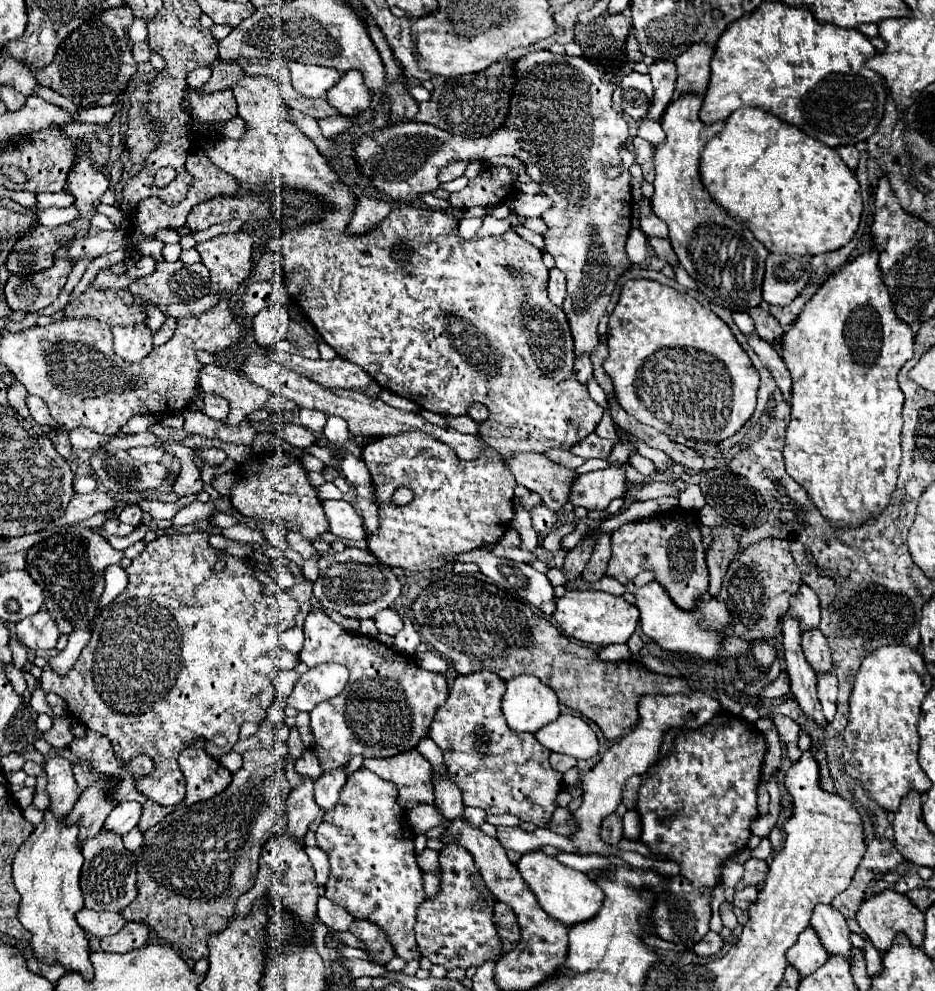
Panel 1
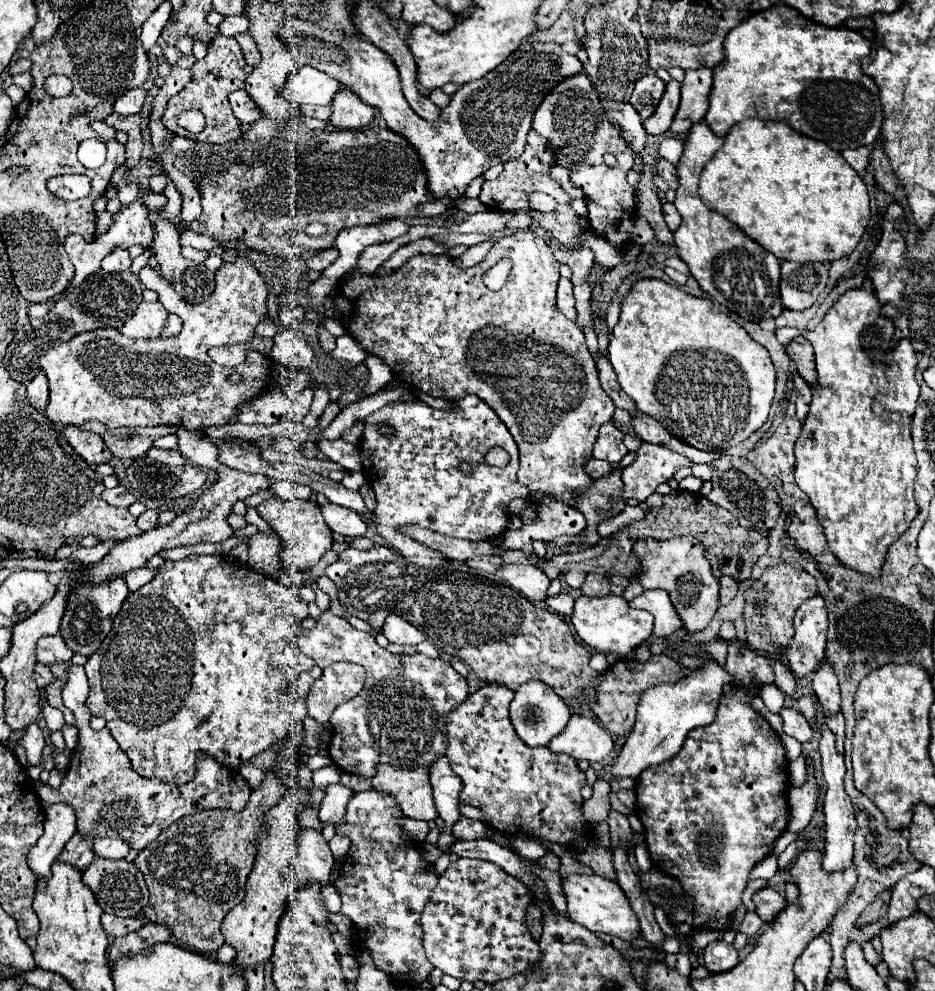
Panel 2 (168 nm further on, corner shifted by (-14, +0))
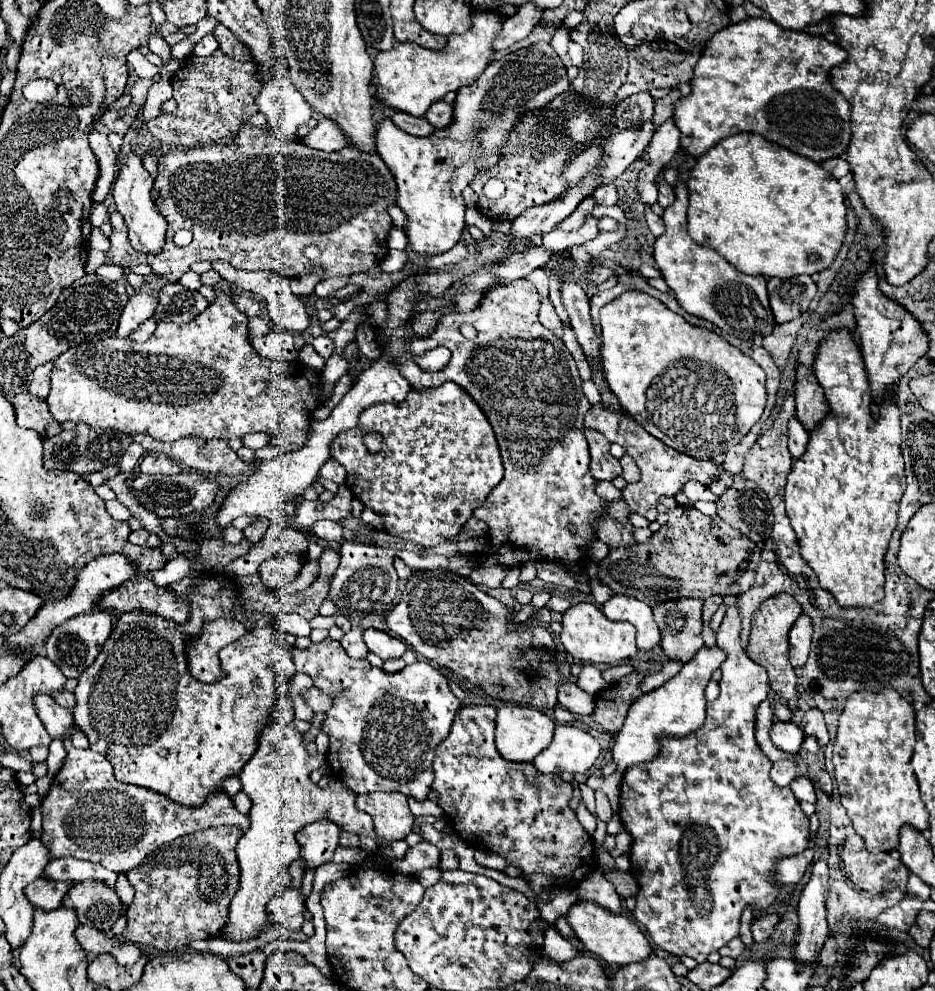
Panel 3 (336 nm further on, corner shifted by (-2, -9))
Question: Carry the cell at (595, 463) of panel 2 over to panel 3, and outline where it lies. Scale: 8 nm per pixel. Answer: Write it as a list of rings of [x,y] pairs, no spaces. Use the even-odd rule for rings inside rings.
[[[598,482],[598,484],[596,484],[596,494],[600,494],[600,498],[604,498],[604,500],[608,500],[608,502],[622,500],[620,490],[618,490],[612,482]]]

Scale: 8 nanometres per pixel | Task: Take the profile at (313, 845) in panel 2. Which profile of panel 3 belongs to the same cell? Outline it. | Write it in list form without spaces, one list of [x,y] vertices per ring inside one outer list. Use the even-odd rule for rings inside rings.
[[[286,888],[268,902],[268,906],[266,906],[268,924],[282,928],[284,932],[300,930],[302,922],[304,922],[304,918],[302,918],[304,908],[306,906],[304,906],[304,898],[302,898],[300,890]]]

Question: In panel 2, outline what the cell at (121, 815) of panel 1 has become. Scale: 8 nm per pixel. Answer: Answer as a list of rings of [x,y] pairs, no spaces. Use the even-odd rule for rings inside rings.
[[[104,837],[104,839],[98,839],[94,843],[94,849],[96,849],[96,855],[100,855],[100,857],[120,859],[120,857],[128,855],[130,843],[120,839],[120,837]]]

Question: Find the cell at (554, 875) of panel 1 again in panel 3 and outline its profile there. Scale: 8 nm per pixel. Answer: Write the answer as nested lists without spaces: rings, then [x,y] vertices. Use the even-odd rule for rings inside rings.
[[[592,902],[574,904],[568,912],[568,924],[574,928],[578,940],[584,944],[588,952],[596,954],[598,958],[610,964],[626,966],[626,964],[642,962],[652,954],[652,946],[636,922],[620,914],[608,914],[606,910],[600,910],[600,906],[592,906]]]

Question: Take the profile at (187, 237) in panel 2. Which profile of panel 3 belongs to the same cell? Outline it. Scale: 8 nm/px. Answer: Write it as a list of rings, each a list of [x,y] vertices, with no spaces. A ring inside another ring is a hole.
[[[220,260],[212,262],[212,268],[220,274],[222,280],[226,280],[230,284],[236,284],[242,290],[251,291],[264,298],[266,304],[268,304],[270,320],[280,328],[286,328],[286,330],[302,334],[310,326],[310,312],[300,302],[300,298],[292,294],[288,278],[282,278],[280,274],[272,274],[272,272],[262,272],[262,270],[256,270],[256,272],[238,272],[238,270],[234,270],[232,266],[228,266],[226,262],[220,262]]]

